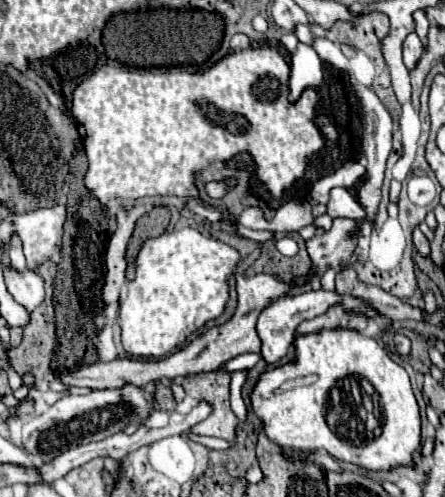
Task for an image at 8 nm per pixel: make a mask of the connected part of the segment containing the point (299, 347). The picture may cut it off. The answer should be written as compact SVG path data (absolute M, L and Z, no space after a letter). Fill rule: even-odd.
M337 330L295 340L295 364L267 370L257 380L251 402L265 426L265 434L289 450L327 450L333 458L361 466L369 472L387 472L397 466L413 466L413 454L421 446L421 416L409 374L389 358L385 348L361 332Z

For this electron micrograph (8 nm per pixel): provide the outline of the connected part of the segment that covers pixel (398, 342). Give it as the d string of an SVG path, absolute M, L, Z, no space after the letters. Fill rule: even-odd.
M395 334L395 336L393 336L393 344L395 344L395 350L397 350L397 354L399 354L401 358L407 356L409 350L411 350L411 342L409 342L409 338L403 336L403 334Z

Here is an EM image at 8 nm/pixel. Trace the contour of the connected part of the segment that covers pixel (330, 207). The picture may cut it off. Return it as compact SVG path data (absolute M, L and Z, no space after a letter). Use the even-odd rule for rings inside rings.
M333 188L327 204L327 214L331 218L365 218L363 208L345 188Z

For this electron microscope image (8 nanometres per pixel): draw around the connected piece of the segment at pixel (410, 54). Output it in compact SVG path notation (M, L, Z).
M409 34L403 42L403 62L405 62L407 70L415 70L417 62L421 60L421 54L423 54L423 46L421 46L417 34Z

